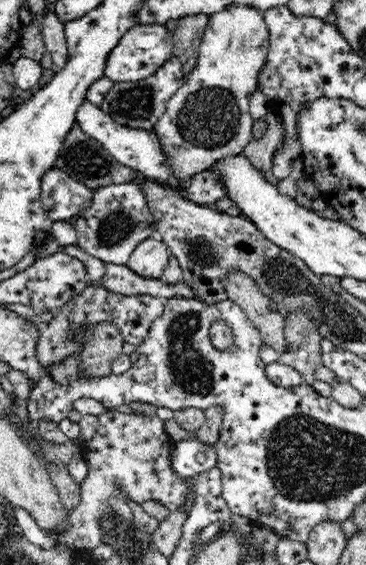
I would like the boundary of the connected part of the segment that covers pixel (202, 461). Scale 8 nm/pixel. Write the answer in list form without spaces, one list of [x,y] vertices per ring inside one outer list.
[[[192,438],[174,441],[171,463],[175,473],[189,480],[201,472],[217,467],[218,457],[214,445]]]

